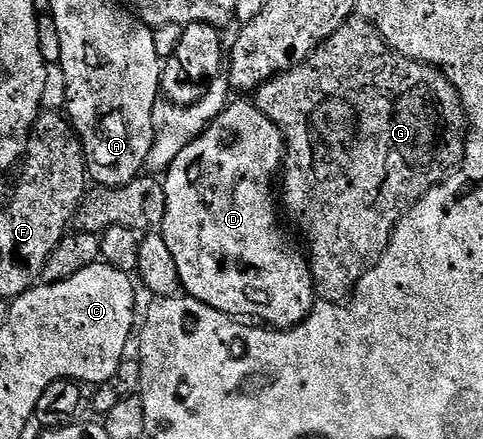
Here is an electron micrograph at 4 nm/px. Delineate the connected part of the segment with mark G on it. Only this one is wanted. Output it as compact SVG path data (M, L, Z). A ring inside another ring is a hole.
M365 17L354 18L345 20L328 39L326 36L312 50L306 61L287 71L280 71L258 84L259 96L254 96L253 99L255 106L259 107L261 113L265 113L265 117L269 117L269 121L273 121L283 134L285 154L281 168L281 207L285 215L287 210L288 217L299 226L304 241L311 246L311 255L309 254L311 277L315 281L315 294L323 301L343 301L348 298L349 292L359 282L363 272L386 251L394 222L400 211L412 206L416 199L421 199L424 192L432 188L431 172L437 172L440 163L445 163L455 156L458 158L466 142L466 115L454 82L446 75L442 75L439 68L432 67L430 63L410 59L398 49L390 47L381 32Z

